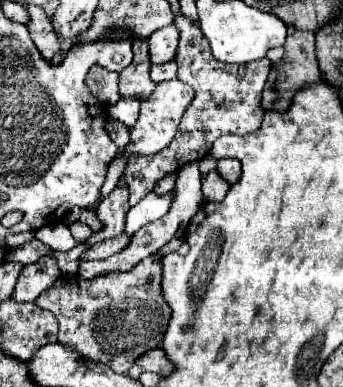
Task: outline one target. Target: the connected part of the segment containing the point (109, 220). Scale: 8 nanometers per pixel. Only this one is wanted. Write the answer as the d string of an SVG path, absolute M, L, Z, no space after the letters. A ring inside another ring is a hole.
M115 188L97 208L95 214L99 218L99 222L103 224L101 232L93 234L87 242L89 244L97 244L103 242L107 238L115 238L119 234L125 232L125 214L129 212L129 190L121 190Z

